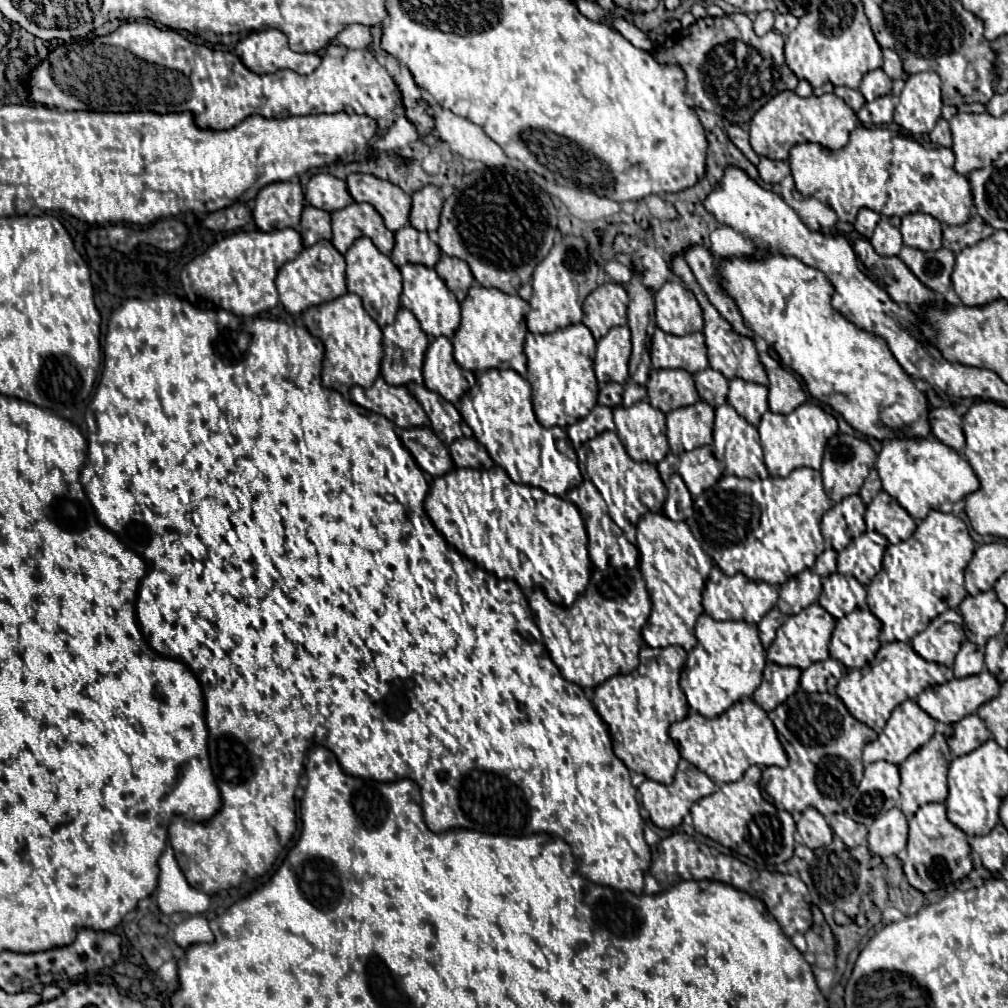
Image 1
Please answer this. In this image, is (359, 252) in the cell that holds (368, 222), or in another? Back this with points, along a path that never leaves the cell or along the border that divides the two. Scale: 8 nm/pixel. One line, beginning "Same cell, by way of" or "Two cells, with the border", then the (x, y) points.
Two cells, with the border (344, 256), (354, 244), (354, 241), (360, 239), (360, 237), (369, 237), (384, 255), (390, 256)

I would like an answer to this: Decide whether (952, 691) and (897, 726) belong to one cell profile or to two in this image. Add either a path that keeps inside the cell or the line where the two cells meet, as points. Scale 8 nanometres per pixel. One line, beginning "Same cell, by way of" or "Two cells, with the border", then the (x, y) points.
Two cells, with the border (916, 701), (939, 725)

